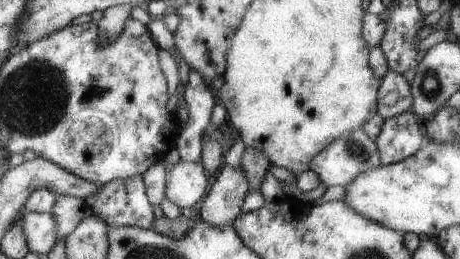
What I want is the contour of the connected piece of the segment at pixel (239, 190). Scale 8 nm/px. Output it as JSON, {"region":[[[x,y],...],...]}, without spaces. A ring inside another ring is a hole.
{"region":[[[224,165],[202,200],[201,219],[209,225],[232,223],[248,192],[249,186],[241,168]]]}

